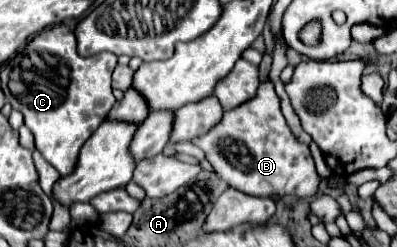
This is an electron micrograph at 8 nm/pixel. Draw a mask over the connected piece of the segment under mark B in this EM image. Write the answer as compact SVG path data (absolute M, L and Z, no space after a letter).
M269 80L261 82L255 98L225 112L217 126L213 126L207 134L193 138L191 142L205 152L205 158L211 162L213 170L229 186L243 190L245 194L271 198L287 194L309 198L317 194L321 176L315 170L309 146L293 138L281 114L275 88Z

